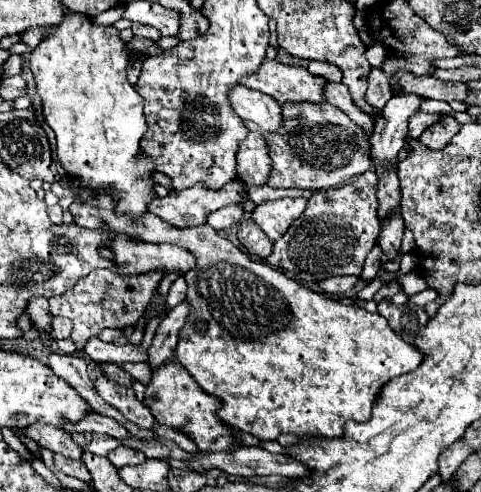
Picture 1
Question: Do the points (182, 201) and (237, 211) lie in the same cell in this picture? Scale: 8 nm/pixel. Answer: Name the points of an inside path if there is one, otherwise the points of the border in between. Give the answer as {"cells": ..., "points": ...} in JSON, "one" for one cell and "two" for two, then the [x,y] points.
{"cells":"two","points":[[206,223],[207,216],[216,212],[219,208],[240,204]]}

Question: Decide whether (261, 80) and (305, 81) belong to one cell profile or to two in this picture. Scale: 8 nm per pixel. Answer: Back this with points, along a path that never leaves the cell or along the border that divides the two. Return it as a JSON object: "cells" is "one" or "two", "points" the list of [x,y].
{"cells":"one","points":[[285,76]]}

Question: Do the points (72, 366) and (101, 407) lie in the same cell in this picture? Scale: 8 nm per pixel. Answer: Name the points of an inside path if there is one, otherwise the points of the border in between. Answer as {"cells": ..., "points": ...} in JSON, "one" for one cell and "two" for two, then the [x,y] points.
{"cells":"one","points":[[83,387]]}

